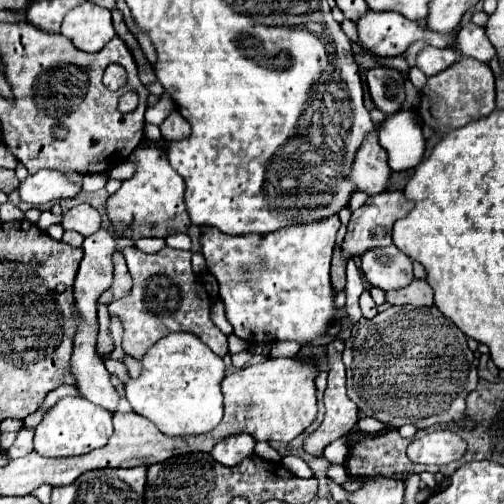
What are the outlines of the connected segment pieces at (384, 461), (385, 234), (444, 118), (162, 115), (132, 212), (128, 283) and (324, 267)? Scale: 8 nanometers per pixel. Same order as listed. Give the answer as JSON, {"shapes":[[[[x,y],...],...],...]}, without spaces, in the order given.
{"shapes":[[[[395,429],[383,431],[383,433],[379,433],[379,435],[359,433],[359,435],[357,435],[357,441],[355,441],[353,447],[351,447],[351,455],[349,455],[349,461],[347,461],[347,471],[349,471],[349,475],[355,477],[355,479],[365,479],[365,477],[369,477],[369,479],[375,479],[375,477],[403,479],[405,475],[411,475],[411,473],[431,471],[431,467],[409,463],[407,455],[405,455],[405,449],[407,449],[407,439],[401,437]]],[[[385,191],[381,195],[369,197],[363,207],[359,207],[357,211],[351,213],[351,221],[347,225],[347,235],[345,235],[345,241],[343,241],[343,255],[353,259],[353,257],[363,255],[365,251],[369,251],[373,247],[393,245],[393,241],[391,241],[393,223],[397,219],[405,217],[411,209],[413,209],[413,201],[407,201],[401,191]]],[[[463,57],[443,73],[427,79],[427,85],[423,87],[419,115],[423,123],[427,123],[433,131],[445,135],[447,131],[459,129],[471,123],[473,119],[487,117],[493,109],[495,109],[495,79],[489,65],[477,59]]],[[[161,97],[157,105],[153,105],[153,107],[149,107],[149,109],[147,109],[147,113],[145,113],[145,121],[147,121],[147,123],[161,125],[173,109],[175,109],[173,101],[171,101],[171,99],[167,99],[167,97]]],[[[139,147],[139,151],[131,155],[137,163],[135,175],[121,185],[121,189],[109,197],[107,215],[113,223],[113,233],[127,231],[131,239],[143,237],[167,237],[171,233],[185,233],[191,225],[187,205],[183,199],[185,179],[169,167],[165,153],[155,147]]],[[[120,251],[115,252],[112,260],[114,267],[113,285],[101,295],[98,304],[109,305],[111,302],[127,296],[133,285],[133,279],[127,271],[122,253]]],[[[333,215],[325,221],[309,225],[293,225],[269,235],[225,235],[215,227],[203,227],[201,233],[201,253],[207,261],[209,273],[215,275],[219,283],[219,297],[225,303],[227,319],[235,329],[235,335],[247,343],[265,341],[297,341],[307,345],[317,337],[323,337],[333,321],[333,287],[329,277],[331,253],[335,243],[335,233],[339,229],[339,217]]]]}

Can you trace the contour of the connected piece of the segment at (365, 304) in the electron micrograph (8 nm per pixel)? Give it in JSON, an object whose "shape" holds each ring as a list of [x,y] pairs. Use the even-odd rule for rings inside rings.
{"shape":[[[363,291],[363,295],[361,295],[361,311],[363,311],[365,319],[373,319],[377,315],[377,305],[371,299],[369,291]]]}

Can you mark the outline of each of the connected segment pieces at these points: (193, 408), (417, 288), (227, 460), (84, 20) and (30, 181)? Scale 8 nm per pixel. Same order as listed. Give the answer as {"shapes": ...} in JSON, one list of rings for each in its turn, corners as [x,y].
{"shapes":[[[[173,333],[157,341],[141,359],[143,373],[125,385],[125,395],[135,413],[141,413],[157,425],[167,437],[201,435],[221,423],[223,395],[221,381],[225,363],[205,343],[189,333]]],[[[415,279],[409,287],[401,291],[389,291],[387,293],[387,303],[391,305],[417,305],[417,307],[433,307],[433,289],[429,287],[427,281]]],[[[241,433],[241,435],[231,435],[229,439],[219,441],[211,449],[211,455],[217,463],[221,463],[225,467],[233,467],[233,465],[241,463],[245,457],[253,455],[253,447],[255,447],[255,439],[247,433]]],[[[83,3],[65,15],[61,33],[79,51],[87,53],[101,51],[115,37],[111,11],[95,3]]],[[[43,169],[35,175],[29,175],[19,187],[21,199],[31,205],[73,199],[79,193],[81,193],[81,183],[73,183],[71,179],[67,179],[63,171],[53,171],[53,169]]]]}

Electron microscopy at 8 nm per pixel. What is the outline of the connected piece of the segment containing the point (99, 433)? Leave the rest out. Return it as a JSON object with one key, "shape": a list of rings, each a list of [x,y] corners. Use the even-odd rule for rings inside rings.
{"shape":[[[63,397],[57,401],[45,419],[35,427],[33,449],[43,457],[71,457],[85,455],[93,449],[103,447],[113,435],[113,423],[109,411],[89,403],[85,397]]]}

